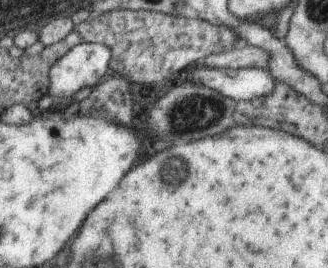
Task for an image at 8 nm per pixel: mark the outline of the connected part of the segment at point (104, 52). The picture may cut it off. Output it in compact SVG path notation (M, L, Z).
M82 43L69 54L63 55L51 68L48 95L52 98L67 99L83 87L94 88L109 69L109 53L106 45Z

